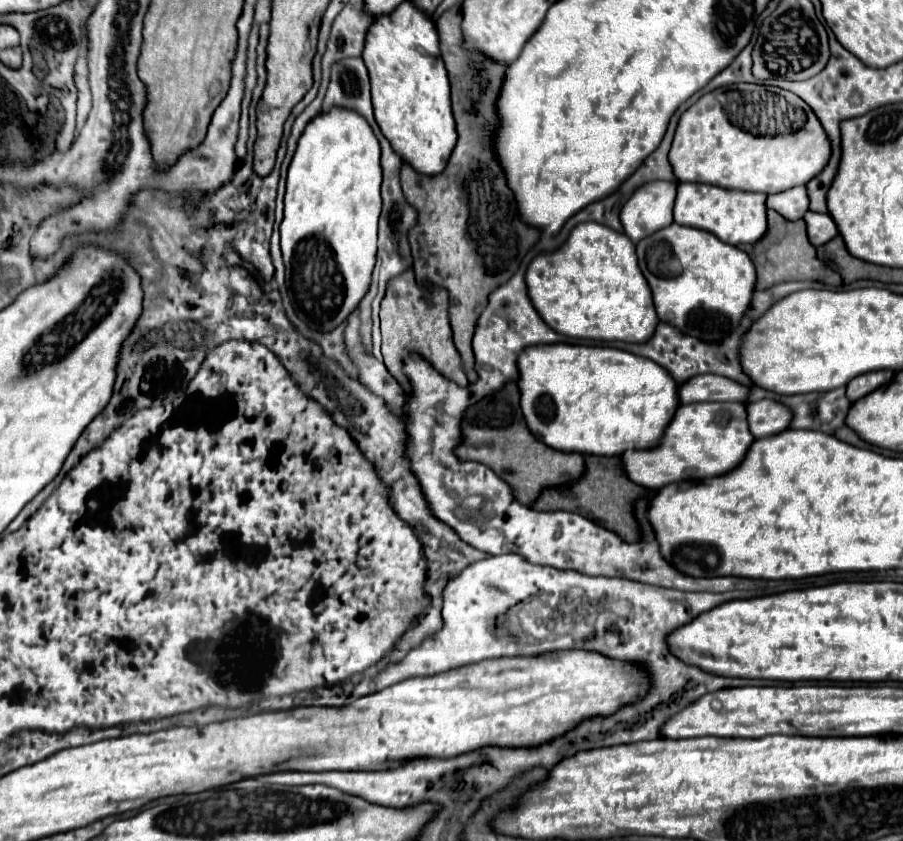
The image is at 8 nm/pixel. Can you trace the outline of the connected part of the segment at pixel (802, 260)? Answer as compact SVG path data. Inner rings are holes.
M767 210L767 232L761 238L761 242L745 244L739 248L743 252L747 252L749 258L755 262L755 270L757 270L755 286L759 286L759 290L771 288L773 284L787 282L787 280L819 280L819 282L825 282L831 286L841 286L841 276L817 258L815 248L807 240L803 220L789 222L789 220L781 218L775 210Z

